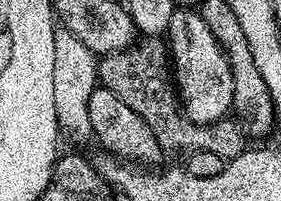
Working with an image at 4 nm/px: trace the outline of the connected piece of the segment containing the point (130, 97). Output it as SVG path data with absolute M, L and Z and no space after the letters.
M141 38L124 51L103 56L99 65L101 76L106 77L107 87L118 93L118 97L122 97L122 101L126 101L126 105L130 105L130 109L134 109L134 113L138 113L138 117L150 125L158 145L165 152L205 151L218 153L218 157L227 161L246 150L243 126L235 118L225 117L216 123L195 123L184 116L174 82L174 71L170 66L170 51L163 38Z

